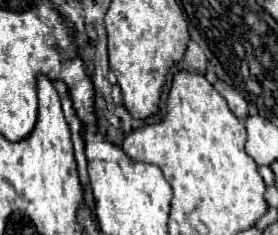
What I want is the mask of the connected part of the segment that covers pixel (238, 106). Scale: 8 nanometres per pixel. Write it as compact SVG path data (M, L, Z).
M216 82L214 84L214 88L220 92L220 96L228 102L228 106L230 106L230 110L234 112L234 116L240 120L240 122L244 122L246 120L246 116L248 116L248 104L246 104L246 100L234 90L234 88L230 88L226 82Z

